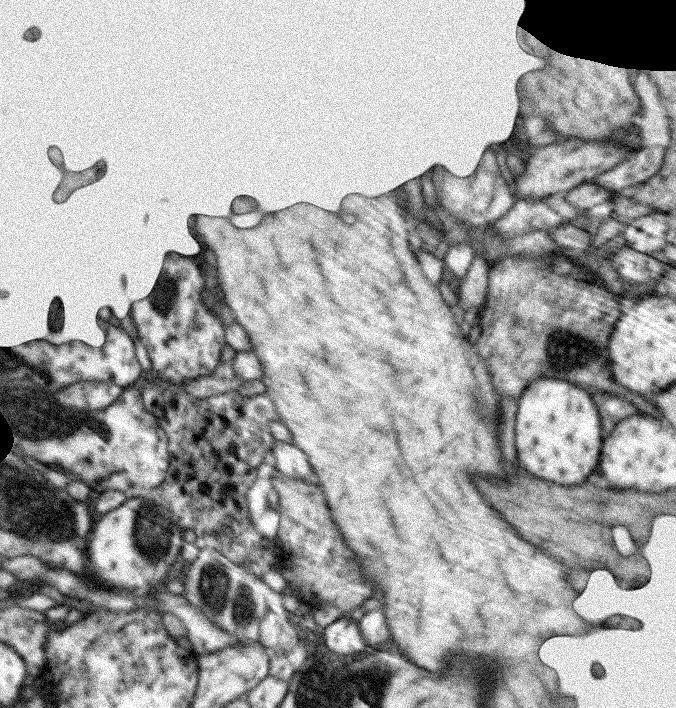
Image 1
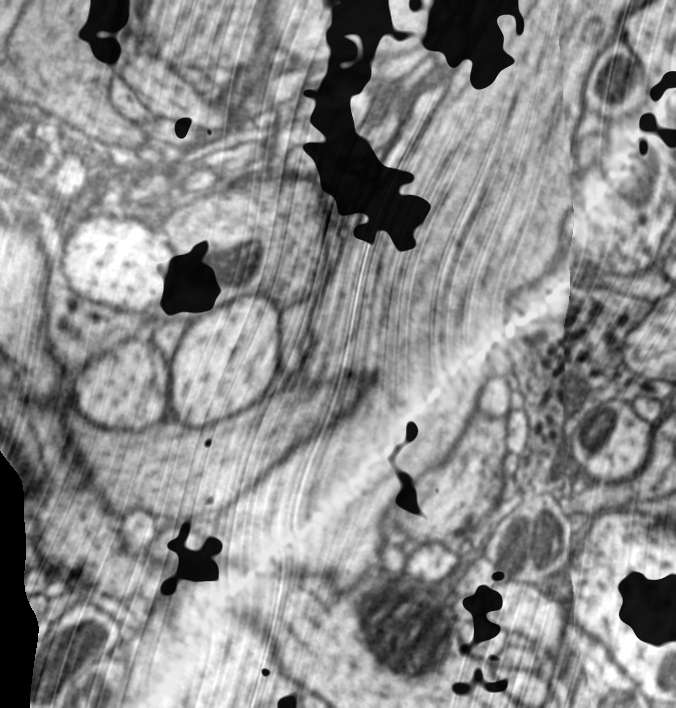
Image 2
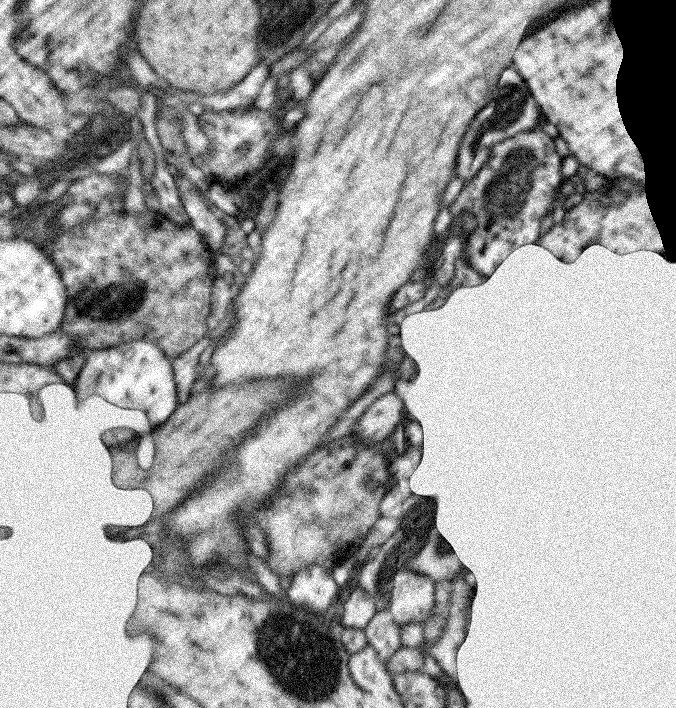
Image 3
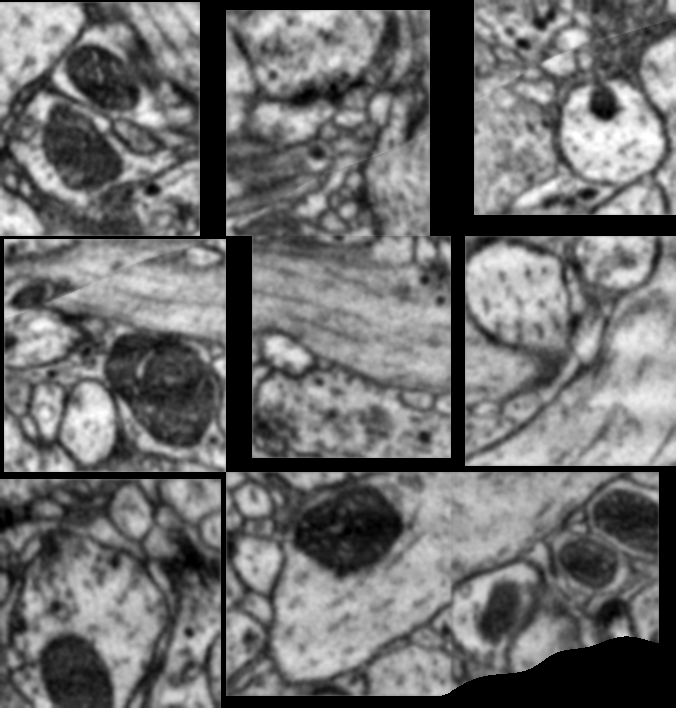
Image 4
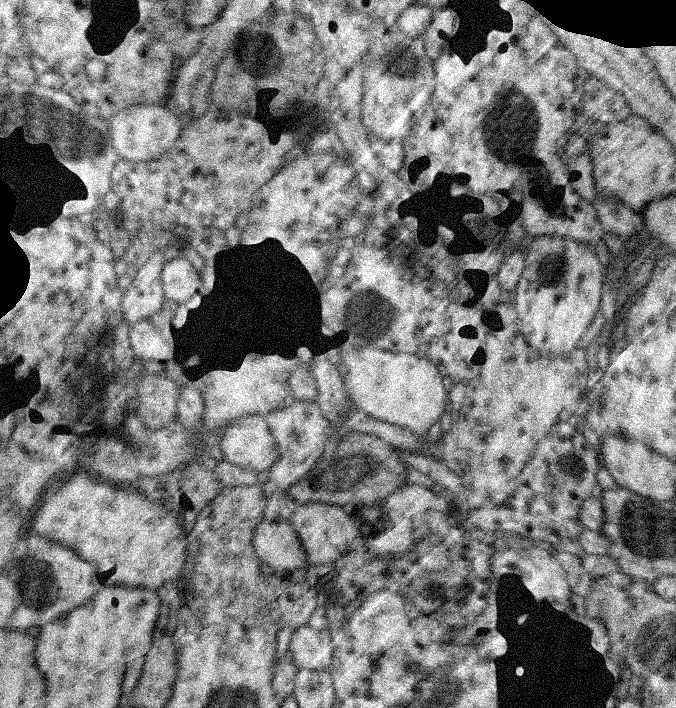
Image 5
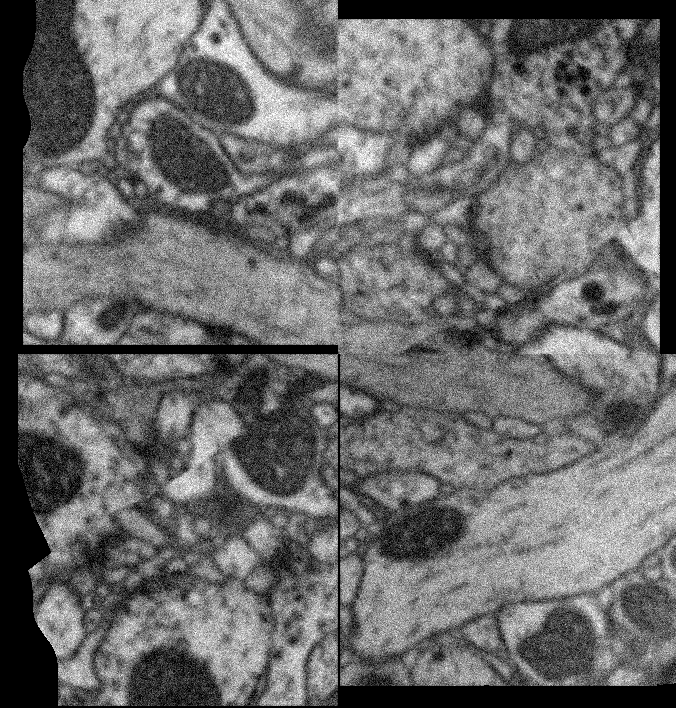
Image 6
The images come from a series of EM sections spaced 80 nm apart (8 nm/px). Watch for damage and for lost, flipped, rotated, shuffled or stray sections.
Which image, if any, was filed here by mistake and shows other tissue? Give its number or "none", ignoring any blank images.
5

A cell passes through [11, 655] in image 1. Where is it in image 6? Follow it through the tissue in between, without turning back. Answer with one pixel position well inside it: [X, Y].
[59, 627]

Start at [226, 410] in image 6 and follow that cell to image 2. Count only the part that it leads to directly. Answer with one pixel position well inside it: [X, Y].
[610, 444]

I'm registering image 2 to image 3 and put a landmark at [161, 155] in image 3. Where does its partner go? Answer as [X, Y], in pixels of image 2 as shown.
[281, 129]

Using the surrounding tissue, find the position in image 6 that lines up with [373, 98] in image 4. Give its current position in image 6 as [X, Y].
[449, 132]

